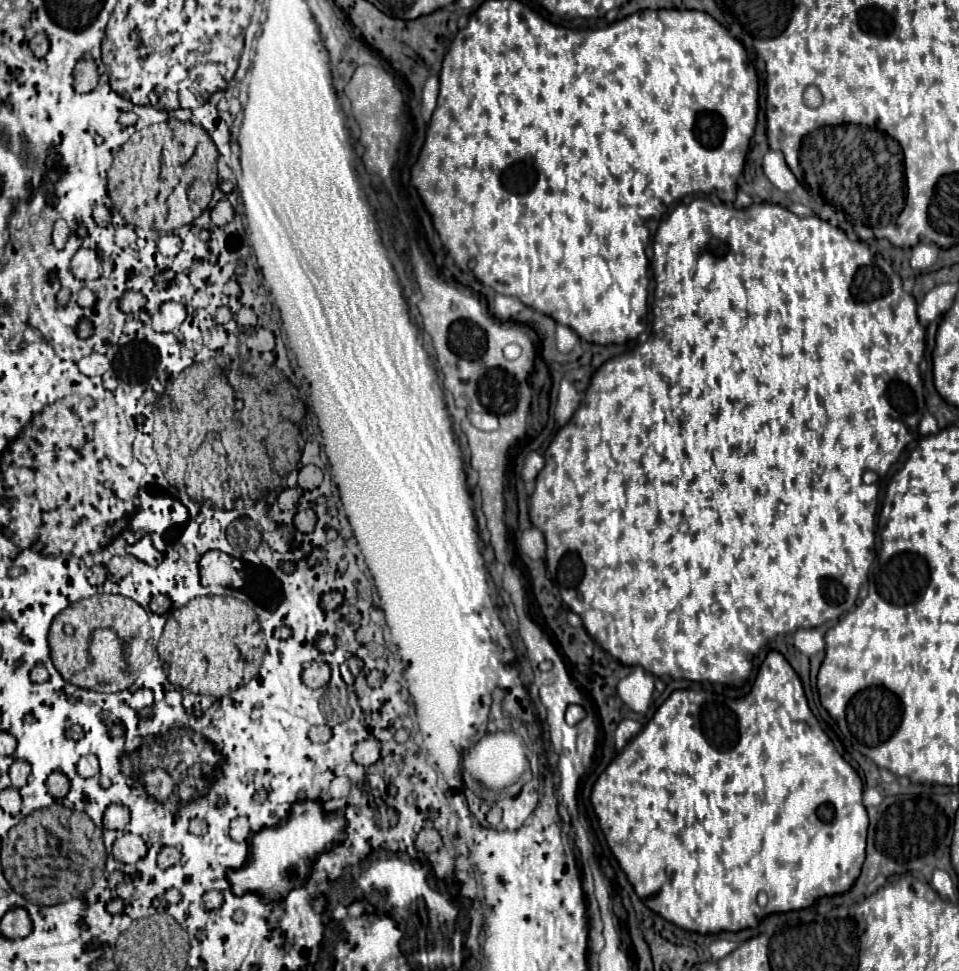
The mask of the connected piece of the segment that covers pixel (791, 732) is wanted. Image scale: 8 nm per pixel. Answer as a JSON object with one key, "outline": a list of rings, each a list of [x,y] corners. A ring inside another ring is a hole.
{"outline":[[[776,650],[768,652],[766,660],[762,662],[756,674],[752,690],[738,700],[728,700],[724,696],[718,696],[706,690],[674,690],[662,702],[662,706],[654,712],[650,722],[622,748],[622,752],[616,754],[610,766],[598,776],[592,788],[590,800],[598,816],[600,828],[606,836],[606,842],[612,854],[616,856],[616,860],[620,862],[622,870],[626,872],[628,880],[632,882],[640,900],[650,910],[658,912],[662,918],[670,920],[672,924],[678,924],[680,928],[686,928],[698,934],[708,934],[708,932],[718,934],[722,930],[736,932],[742,928],[754,928],[756,920],[762,920],[766,914],[800,910],[800,908],[810,906],[822,896],[842,894],[860,876],[860,868],[866,854],[864,850],[866,850],[868,816],[862,804],[862,780],[858,772],[836,752],[832,740],[820,728],[818,720],[808,708],[798,674],[786,662],[786,658]],[[694,824],[698,824],[696,846],[694,846]],[[760,892],[768,894],[766,908],[760,908],[756,902],[756,896]]]}

